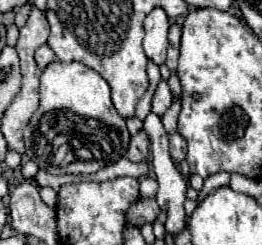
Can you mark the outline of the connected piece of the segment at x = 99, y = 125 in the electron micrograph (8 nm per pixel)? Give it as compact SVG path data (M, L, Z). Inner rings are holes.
M52 61L40 77L40 107L24 129L26 157L52 175L94 173L128 151L126 121L110 101L108 83L82 63Z

